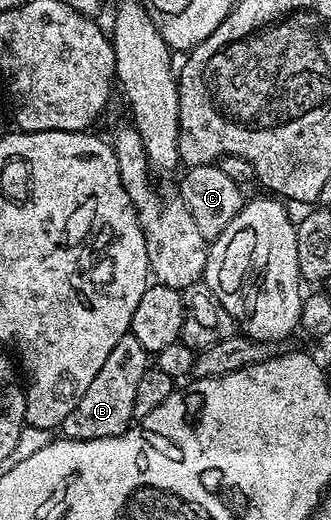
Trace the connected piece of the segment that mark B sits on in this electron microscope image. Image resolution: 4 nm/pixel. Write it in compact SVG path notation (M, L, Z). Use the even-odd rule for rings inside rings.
M130 333L119 337L115 349L107 356L107 361L96 375L95 381L91 381L87 393L79 397L75 409L67 413L67 417L61 423L60 434L67 439L78 439L79 441L95 441L103 437L115 437L122 435L129 430L134 422L133 410L135 409L135 392L139 386L143 373L151 365L150 352L135 341L135 337Z

